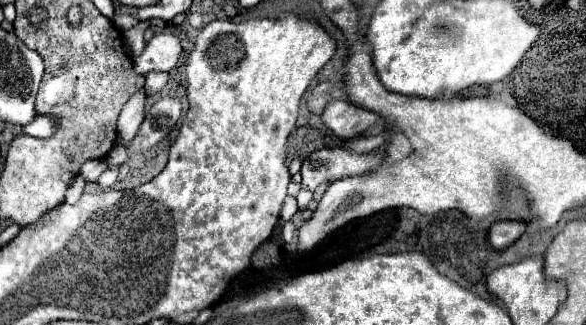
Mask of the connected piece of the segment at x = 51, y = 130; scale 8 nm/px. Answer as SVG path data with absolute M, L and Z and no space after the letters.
M45 115L35 117L31 123L23 125L21 129L23 129L23 133L33 135L33 137L51 137L51 135L55 135L55 123L53 123L53 119L45 117Z

